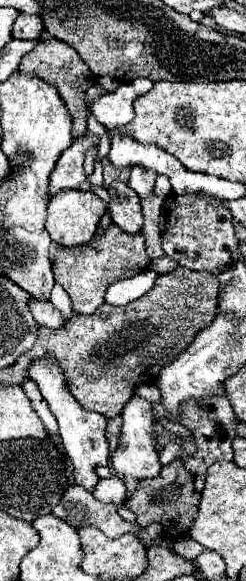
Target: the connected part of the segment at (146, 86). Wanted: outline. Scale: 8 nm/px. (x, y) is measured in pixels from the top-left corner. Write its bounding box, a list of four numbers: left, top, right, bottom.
[90,78,152,130]

